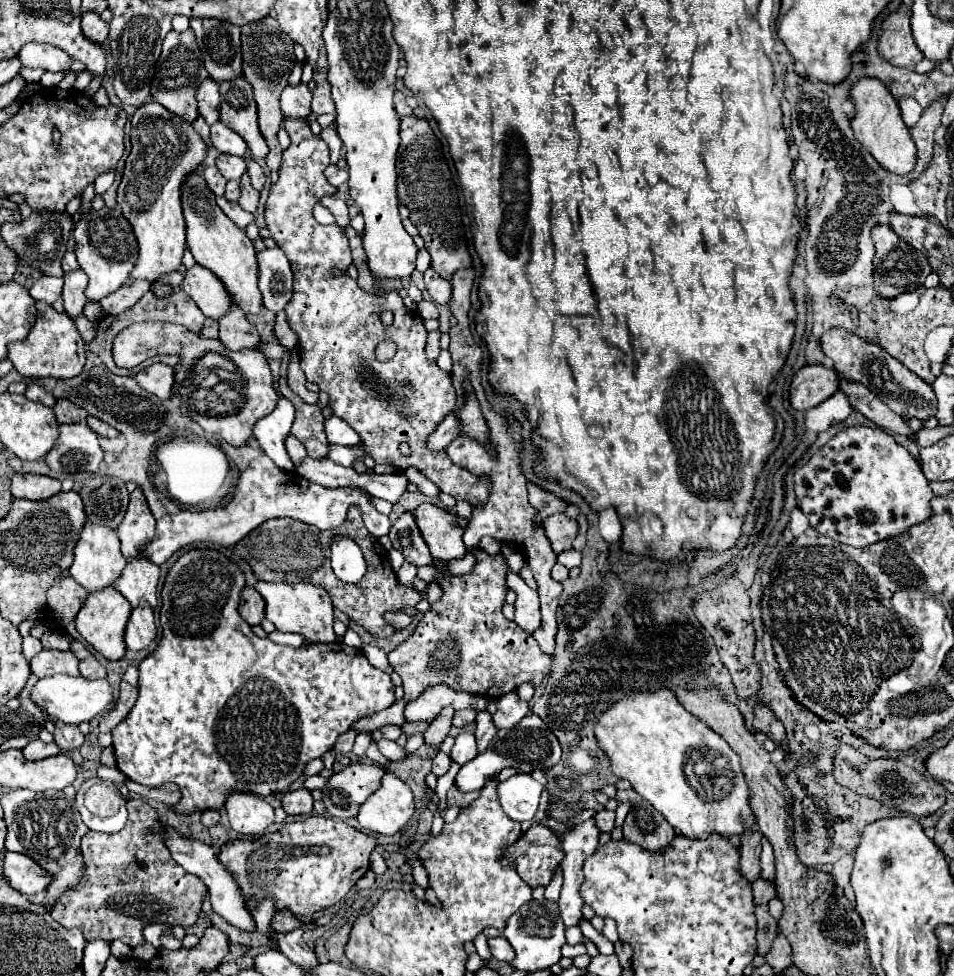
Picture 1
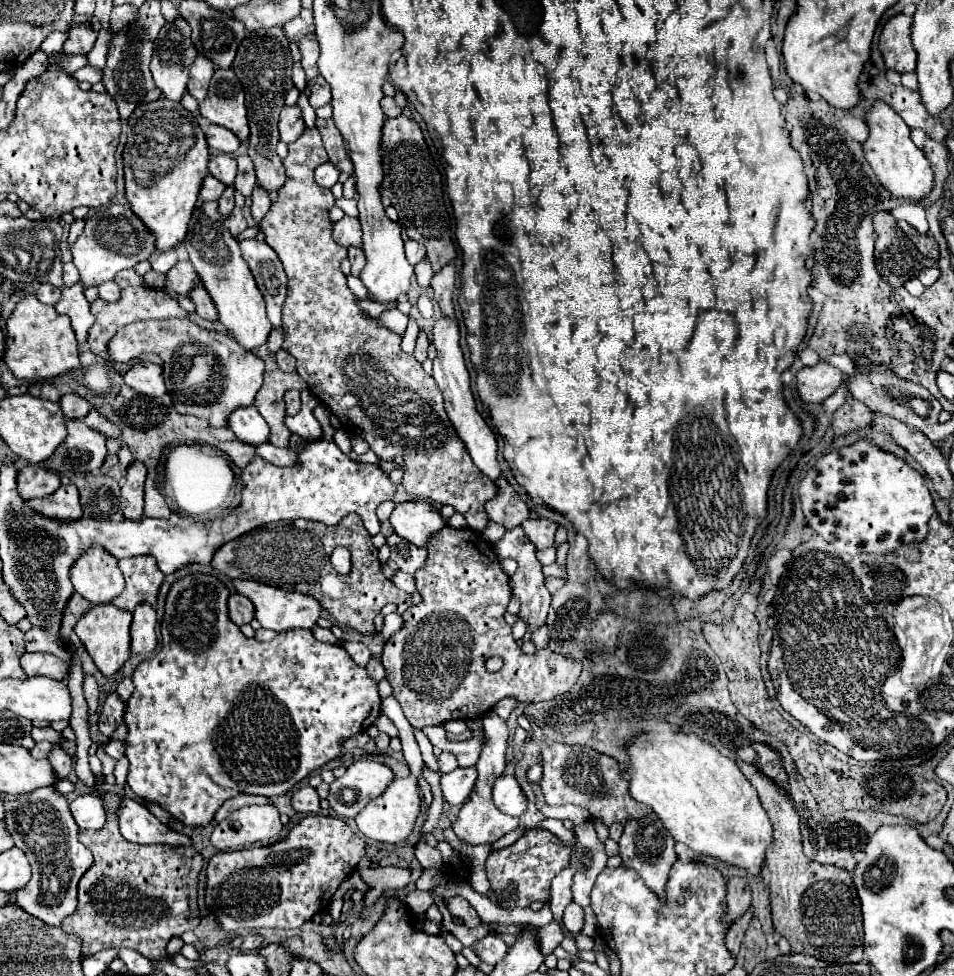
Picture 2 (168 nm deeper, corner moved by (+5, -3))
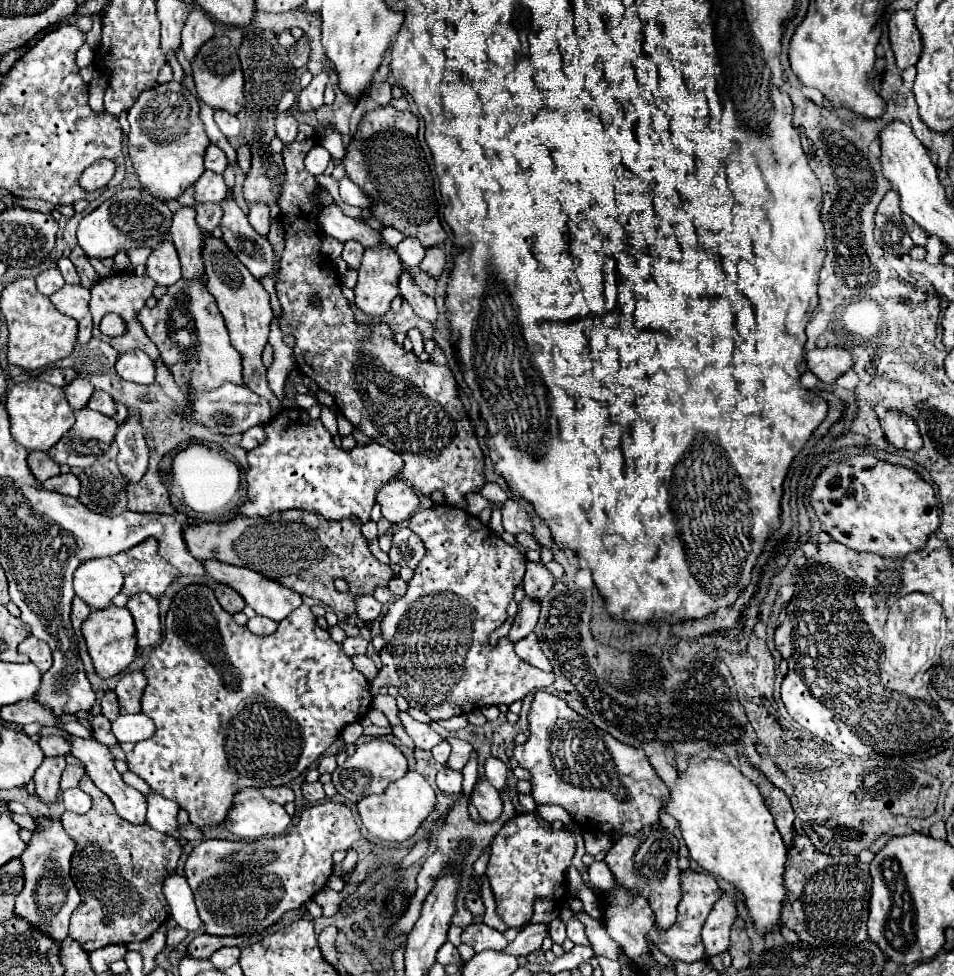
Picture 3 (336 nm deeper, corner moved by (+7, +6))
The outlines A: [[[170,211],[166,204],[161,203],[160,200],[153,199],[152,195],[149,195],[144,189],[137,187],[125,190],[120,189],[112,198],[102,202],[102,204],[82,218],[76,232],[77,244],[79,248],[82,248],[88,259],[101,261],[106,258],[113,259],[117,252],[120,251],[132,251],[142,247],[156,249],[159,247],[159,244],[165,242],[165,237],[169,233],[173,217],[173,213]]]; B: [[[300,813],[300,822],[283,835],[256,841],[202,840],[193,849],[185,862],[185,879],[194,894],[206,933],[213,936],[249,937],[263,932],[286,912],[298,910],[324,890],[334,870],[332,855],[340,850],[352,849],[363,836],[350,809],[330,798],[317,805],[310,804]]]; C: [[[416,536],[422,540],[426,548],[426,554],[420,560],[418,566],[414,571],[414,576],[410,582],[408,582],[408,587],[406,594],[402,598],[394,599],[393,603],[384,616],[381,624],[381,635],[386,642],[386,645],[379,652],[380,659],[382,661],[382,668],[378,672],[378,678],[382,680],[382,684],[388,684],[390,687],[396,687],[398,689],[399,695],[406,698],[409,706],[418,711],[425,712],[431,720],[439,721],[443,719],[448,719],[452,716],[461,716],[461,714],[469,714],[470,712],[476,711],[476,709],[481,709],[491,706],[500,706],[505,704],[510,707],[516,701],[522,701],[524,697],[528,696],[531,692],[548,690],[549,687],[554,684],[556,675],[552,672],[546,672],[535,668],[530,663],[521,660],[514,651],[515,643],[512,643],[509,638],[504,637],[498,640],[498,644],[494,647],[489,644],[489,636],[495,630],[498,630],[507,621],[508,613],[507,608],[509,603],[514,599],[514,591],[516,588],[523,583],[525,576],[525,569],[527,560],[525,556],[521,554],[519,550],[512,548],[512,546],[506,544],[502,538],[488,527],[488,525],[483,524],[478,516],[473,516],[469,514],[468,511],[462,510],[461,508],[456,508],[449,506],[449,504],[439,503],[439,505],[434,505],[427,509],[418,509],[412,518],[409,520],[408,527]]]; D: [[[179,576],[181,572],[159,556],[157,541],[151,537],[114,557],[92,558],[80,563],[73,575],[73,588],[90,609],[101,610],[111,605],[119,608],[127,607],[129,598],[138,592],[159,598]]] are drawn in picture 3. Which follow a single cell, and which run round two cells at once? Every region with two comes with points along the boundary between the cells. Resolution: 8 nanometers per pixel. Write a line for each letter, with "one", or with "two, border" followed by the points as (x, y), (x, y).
A: one
B: one
C: one
D: two, border (112, 557), (123, 577), (119, 591), (112, 598), (113, 604)

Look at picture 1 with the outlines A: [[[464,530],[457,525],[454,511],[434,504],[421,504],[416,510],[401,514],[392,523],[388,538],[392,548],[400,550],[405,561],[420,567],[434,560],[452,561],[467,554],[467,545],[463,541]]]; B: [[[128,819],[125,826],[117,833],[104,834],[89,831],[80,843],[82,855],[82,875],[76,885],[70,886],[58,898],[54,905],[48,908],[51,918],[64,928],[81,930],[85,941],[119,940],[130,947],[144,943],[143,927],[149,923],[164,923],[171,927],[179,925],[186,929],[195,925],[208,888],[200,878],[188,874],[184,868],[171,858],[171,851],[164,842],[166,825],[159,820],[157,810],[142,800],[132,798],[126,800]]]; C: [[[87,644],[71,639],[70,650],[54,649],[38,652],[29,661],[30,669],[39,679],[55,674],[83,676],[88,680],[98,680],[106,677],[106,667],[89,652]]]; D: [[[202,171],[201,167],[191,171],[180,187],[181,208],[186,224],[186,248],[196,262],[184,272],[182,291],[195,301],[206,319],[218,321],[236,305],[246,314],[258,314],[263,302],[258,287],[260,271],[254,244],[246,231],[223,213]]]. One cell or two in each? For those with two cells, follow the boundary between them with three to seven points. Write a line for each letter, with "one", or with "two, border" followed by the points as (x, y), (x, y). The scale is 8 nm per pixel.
A: two, border (413, 512), (419, 533), (434, 559)
B: one
C: two, border (69, 651), (78, 659), (80, 674)
D: two, border (196, 264), (198, 263), (206, 267), (218, 278), (235, 305)

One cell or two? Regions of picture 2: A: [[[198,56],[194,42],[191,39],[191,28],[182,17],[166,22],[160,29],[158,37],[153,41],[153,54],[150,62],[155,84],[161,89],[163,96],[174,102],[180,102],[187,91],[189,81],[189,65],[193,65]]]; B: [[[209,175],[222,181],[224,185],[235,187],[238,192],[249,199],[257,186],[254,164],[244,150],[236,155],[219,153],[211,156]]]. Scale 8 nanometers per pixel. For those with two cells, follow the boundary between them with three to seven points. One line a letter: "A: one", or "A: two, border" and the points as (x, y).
A: one
B: two, border (235, 155), (236, 173), (233, 185)

